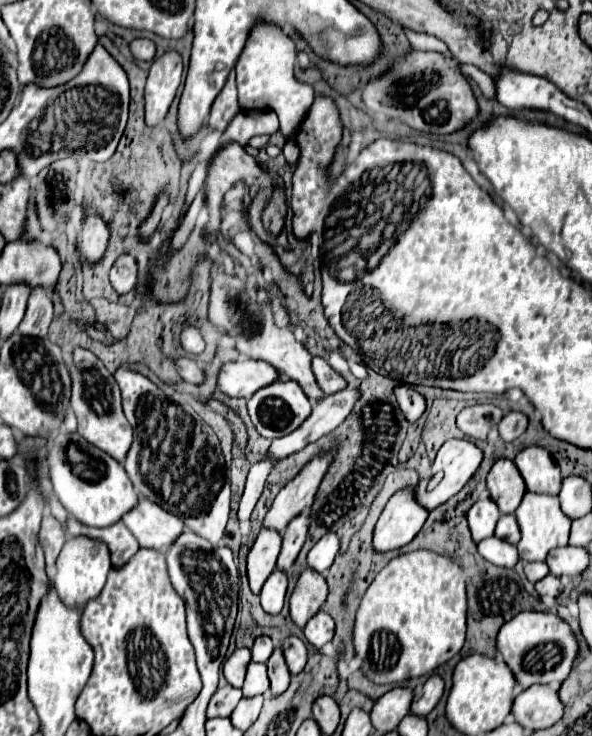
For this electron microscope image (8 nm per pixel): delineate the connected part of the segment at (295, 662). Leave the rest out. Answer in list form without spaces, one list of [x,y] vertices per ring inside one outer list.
[[[289,636],[283,640],[283,654],[291,674],[299,674],[307,662],[307,648],[297,636]]]

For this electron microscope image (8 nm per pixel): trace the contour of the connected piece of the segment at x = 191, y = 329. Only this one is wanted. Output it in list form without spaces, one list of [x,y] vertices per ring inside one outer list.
[[[187,326],[181,332],[181,346],[185,352],[189,354],[199,354],[205,348],[205,342],[201,338],[201,332],[195,326]]]

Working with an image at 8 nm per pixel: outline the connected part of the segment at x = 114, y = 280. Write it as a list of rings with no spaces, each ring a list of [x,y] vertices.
[[[121,254],[111,268],[111,286],[115,288],[115,292],[127,294],[135,290],[135,284],[137,284],[137,262],[129,254]]]

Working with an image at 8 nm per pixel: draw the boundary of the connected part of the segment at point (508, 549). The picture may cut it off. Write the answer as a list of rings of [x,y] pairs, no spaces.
[[[495,536],[481,540],[477,544],[477,550],[487,562],[493,562],[495,566],[501,566],[501,568],[515,568],[517,560],[519,560],[517,548]]]

